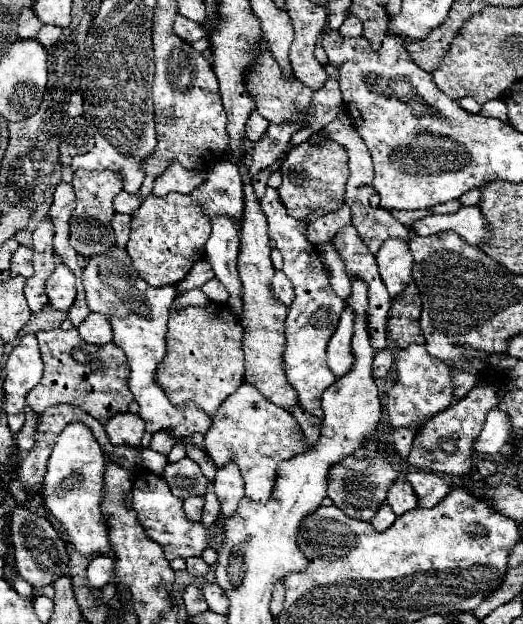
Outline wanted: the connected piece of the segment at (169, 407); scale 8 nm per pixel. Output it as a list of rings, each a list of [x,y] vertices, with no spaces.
[[[113,247],[103,255],[93,255],[83,269],[83,285],[89,309],[105,315],[111,321],[113,343],[119,345],[127,355],[131,369],[129,389],[131,393],[135,393],[135,401],[141,407],[141,417],[147,425],[147,433],[169,429],[173,439],[183,439],[195,431],[207,431],[211,427],[211,417],[201,407],[197,407],[195,403],[171,403],[165,391],[155,381],[157,365],[165,357],[167,317],[169,307],[177,297],[177,289],[171,285],[151,287],[143,279],[139,279],[139,275],[135,275],[131,257],[123,247]]]

